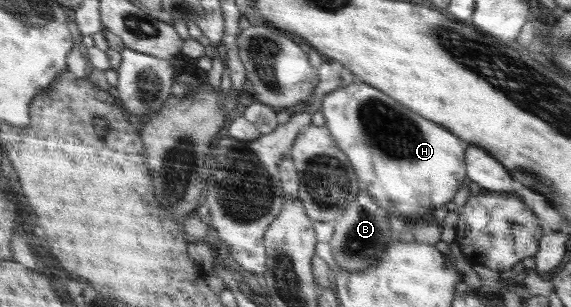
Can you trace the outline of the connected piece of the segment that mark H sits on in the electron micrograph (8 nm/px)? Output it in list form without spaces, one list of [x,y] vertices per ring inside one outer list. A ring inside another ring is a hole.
[[[355,82],[341,86],[321,99],[321,110],[326,120],[326,127],[351,162],[359,181],[361,191],[373,197],[375,204],[386,210],[398,209],[402,213],[431,215],[432,211],[451,202],[457,190],[465,183],[465,150],[469,143],[453,136],[449,130],[433,124],[417,114],[413,114],[403,104],[397,104],[385,92],[369,86],[367,83]]]

